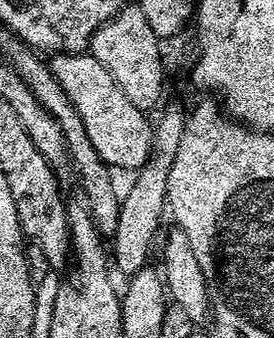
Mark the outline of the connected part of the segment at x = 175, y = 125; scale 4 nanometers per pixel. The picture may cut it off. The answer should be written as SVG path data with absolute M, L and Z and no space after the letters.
M166 104L160 110L161 118L153 125L153 152L148 161L136 170L133 186L129 194L121 197L119 223L111 238L111 261L125 279L134 277L138 271L150 264L149 248L157 235L157 224L161 221L161 212L167 209L167 175L171 175L171 163L175 163L175 151L179 151L179 139L183 139L186 110L177 105Z

